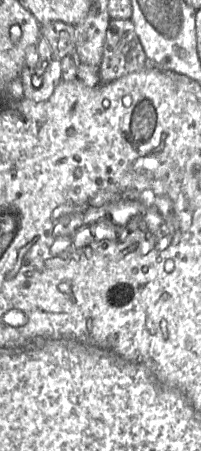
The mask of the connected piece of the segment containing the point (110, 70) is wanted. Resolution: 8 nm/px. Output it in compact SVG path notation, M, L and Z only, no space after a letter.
M111 19L99 66L100 84L109 84L149 65L130 19Z

